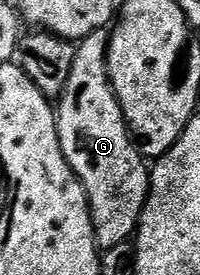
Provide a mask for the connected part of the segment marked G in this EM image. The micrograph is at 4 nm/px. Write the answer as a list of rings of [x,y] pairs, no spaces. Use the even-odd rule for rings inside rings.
[[[106,30],[92,32],[77,43],[72,60],[72,72],[68,72],[68,84],[56,102],[60,148],[72,172],[82,181],[82,186],[86,189],[90,201],[90,215],[94,221],[94,238],[103,251],[129,243],[135,237],[138,221],[150,191],[150,170],[138,152],[130,127],[126,125],[126,117],[122,115],[118,97],[110,87],[106,63],[109,47],[110,36]]]

